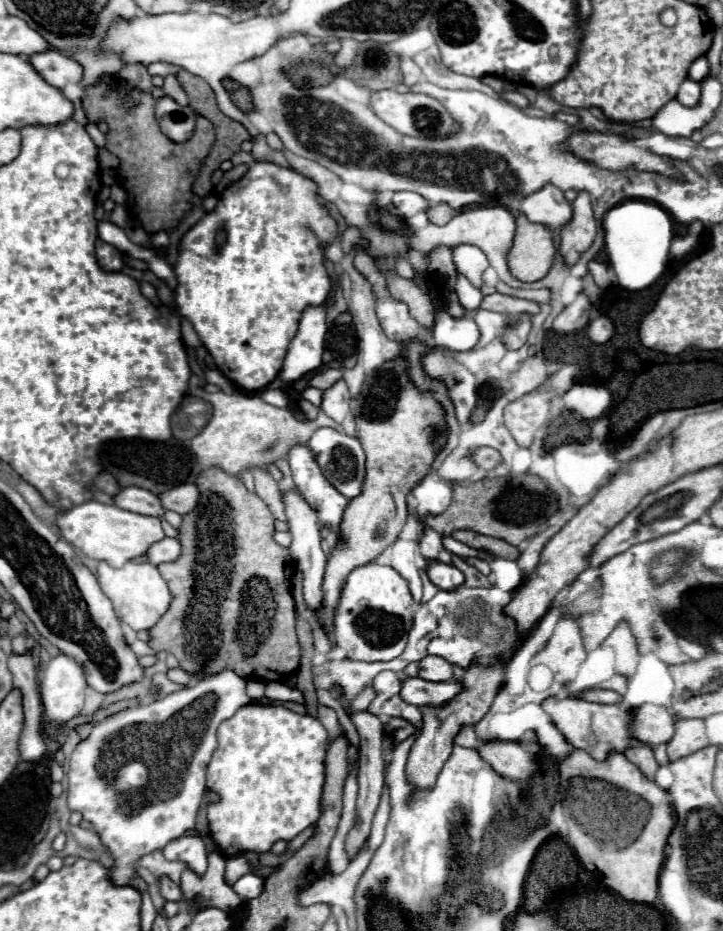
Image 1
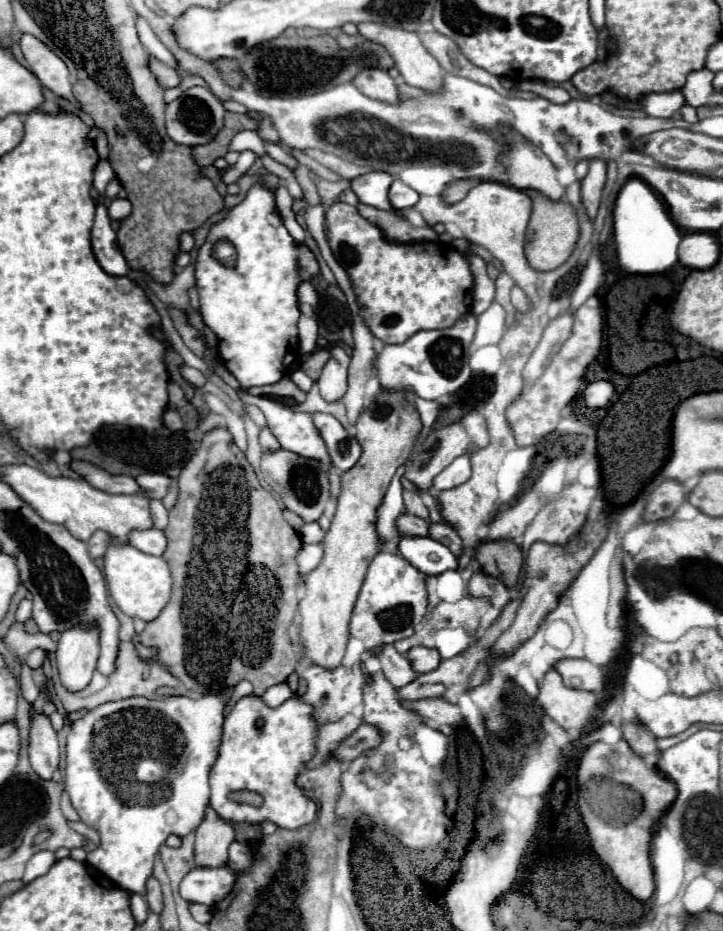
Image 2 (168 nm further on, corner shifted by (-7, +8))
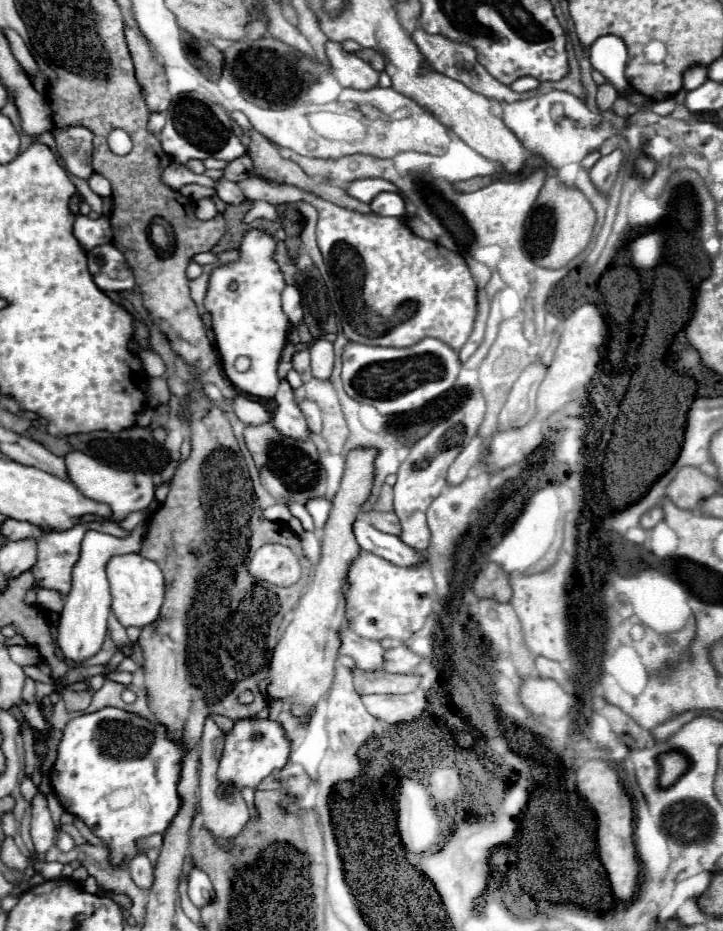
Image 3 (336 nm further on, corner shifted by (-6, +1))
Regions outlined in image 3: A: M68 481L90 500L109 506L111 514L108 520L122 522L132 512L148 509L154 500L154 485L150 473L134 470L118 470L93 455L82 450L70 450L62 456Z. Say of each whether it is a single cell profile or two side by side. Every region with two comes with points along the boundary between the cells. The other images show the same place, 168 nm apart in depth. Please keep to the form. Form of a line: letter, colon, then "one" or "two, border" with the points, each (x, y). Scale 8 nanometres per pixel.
A: one

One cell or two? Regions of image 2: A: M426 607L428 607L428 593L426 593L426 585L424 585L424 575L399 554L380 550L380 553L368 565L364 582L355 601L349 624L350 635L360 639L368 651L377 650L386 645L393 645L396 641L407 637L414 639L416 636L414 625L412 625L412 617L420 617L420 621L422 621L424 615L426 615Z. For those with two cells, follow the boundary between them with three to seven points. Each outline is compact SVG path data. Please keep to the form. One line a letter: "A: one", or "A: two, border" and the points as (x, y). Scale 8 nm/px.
A: one

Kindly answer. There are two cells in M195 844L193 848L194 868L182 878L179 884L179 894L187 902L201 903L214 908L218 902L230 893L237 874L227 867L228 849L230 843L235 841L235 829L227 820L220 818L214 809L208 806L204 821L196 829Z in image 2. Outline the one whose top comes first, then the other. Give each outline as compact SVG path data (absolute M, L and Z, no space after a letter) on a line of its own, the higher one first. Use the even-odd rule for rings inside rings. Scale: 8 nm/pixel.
M208 806L204 821L196 829L193 863L196 867L224 867L228 862L230 843L235 841L235 829Z
M196 867L182 878L179 894L187 902L201 903L214 908L230 893L237 874L224 867Z

